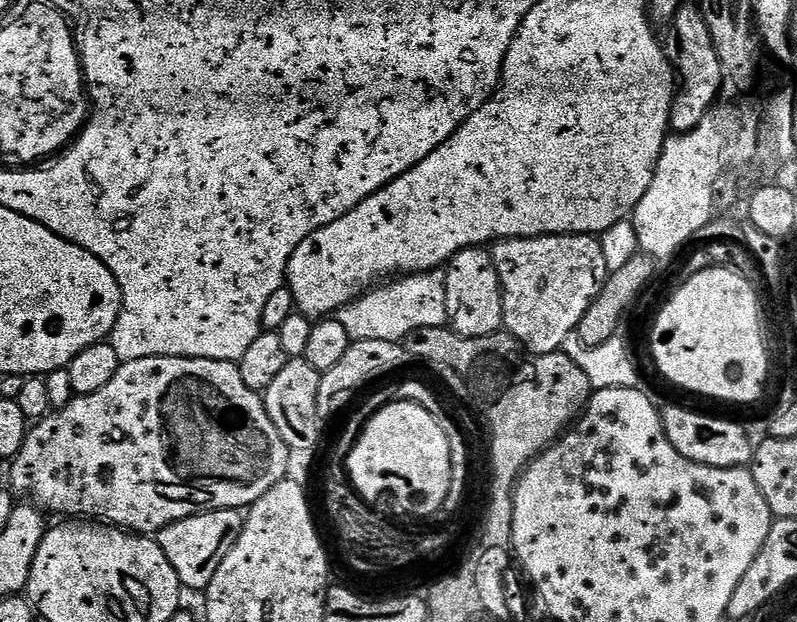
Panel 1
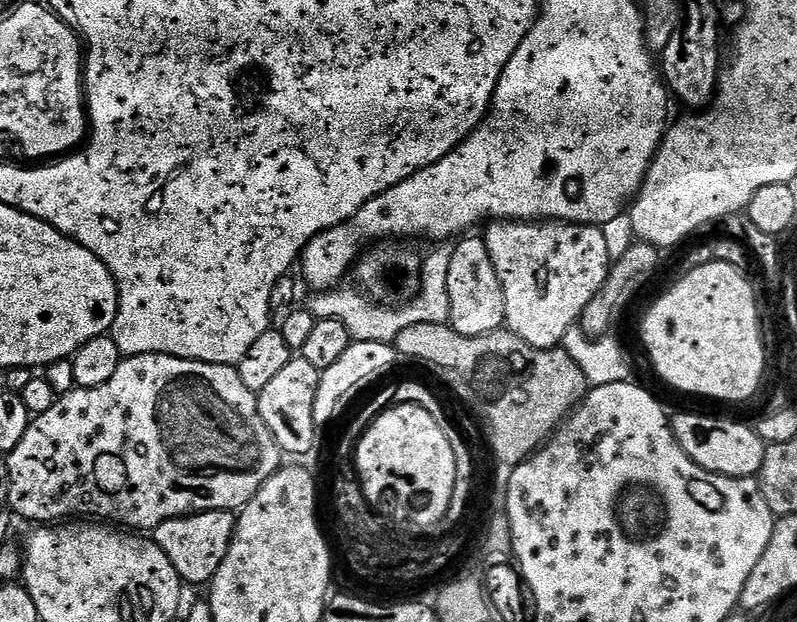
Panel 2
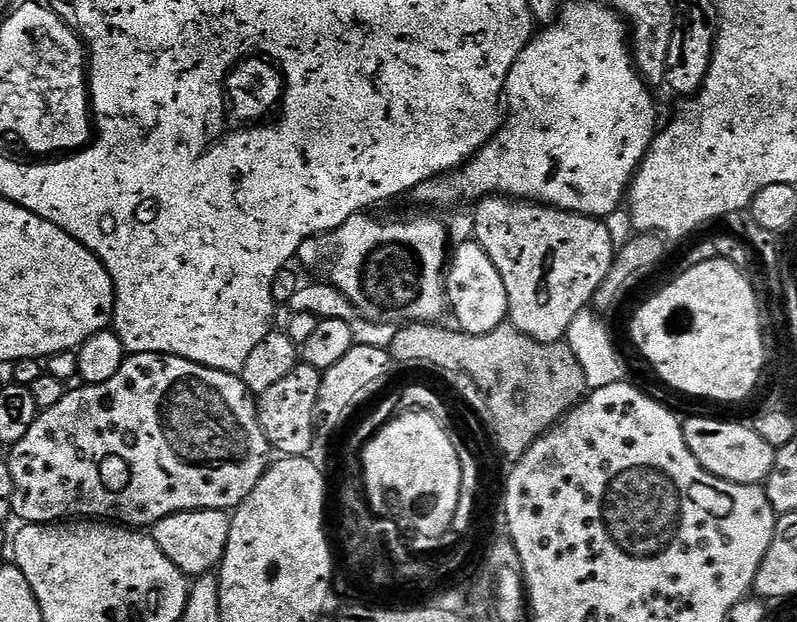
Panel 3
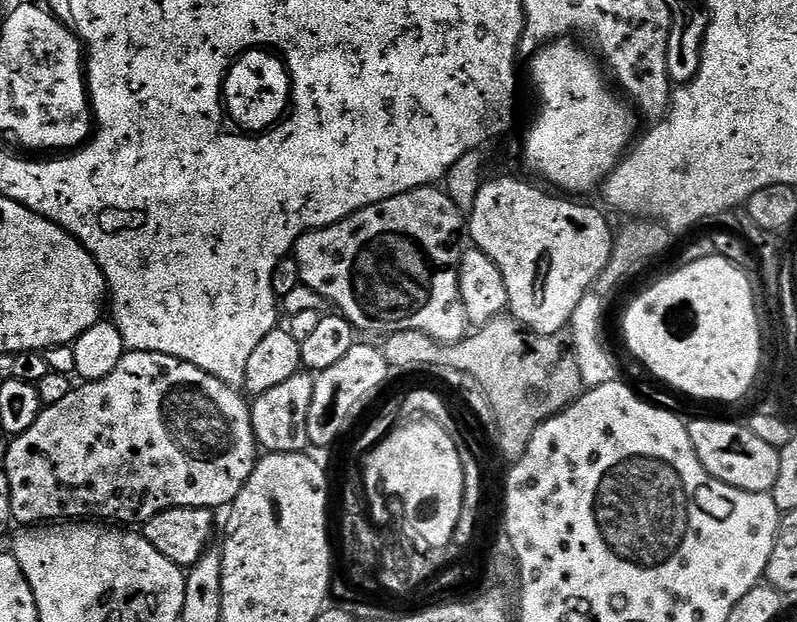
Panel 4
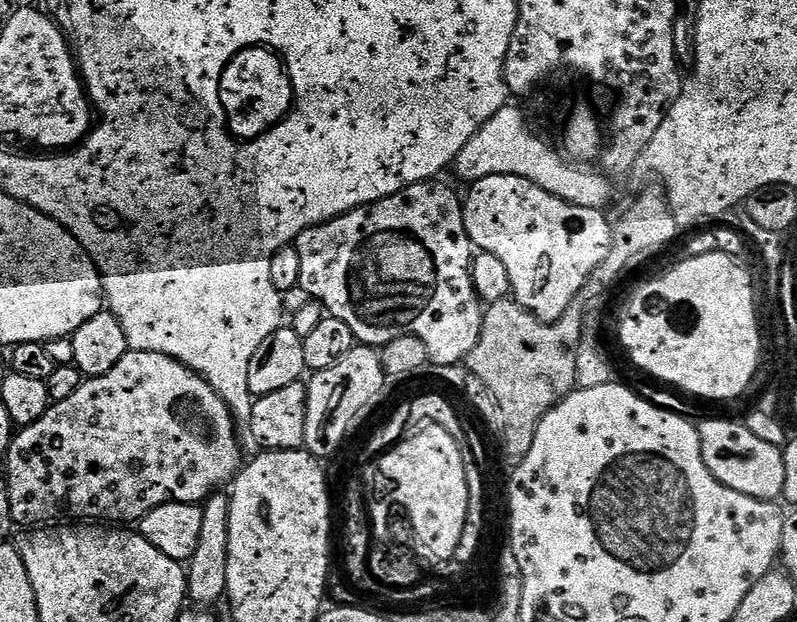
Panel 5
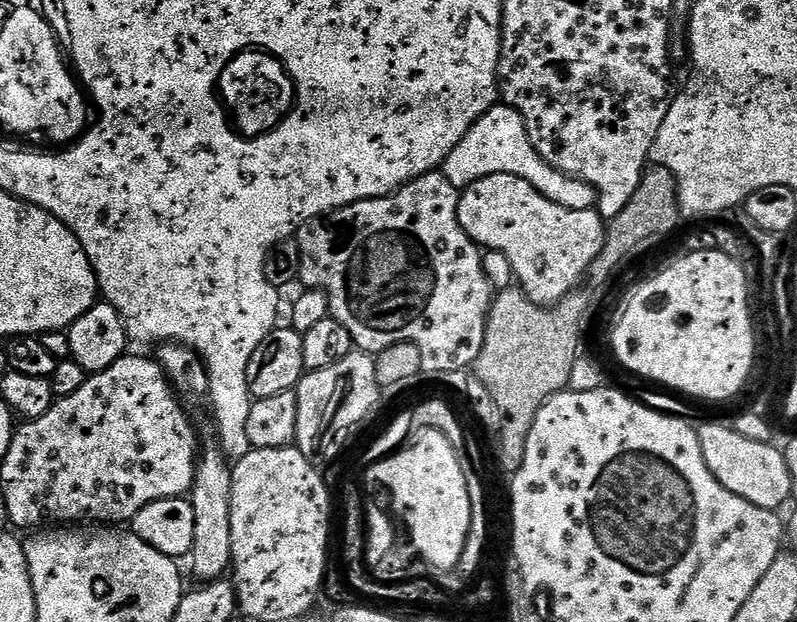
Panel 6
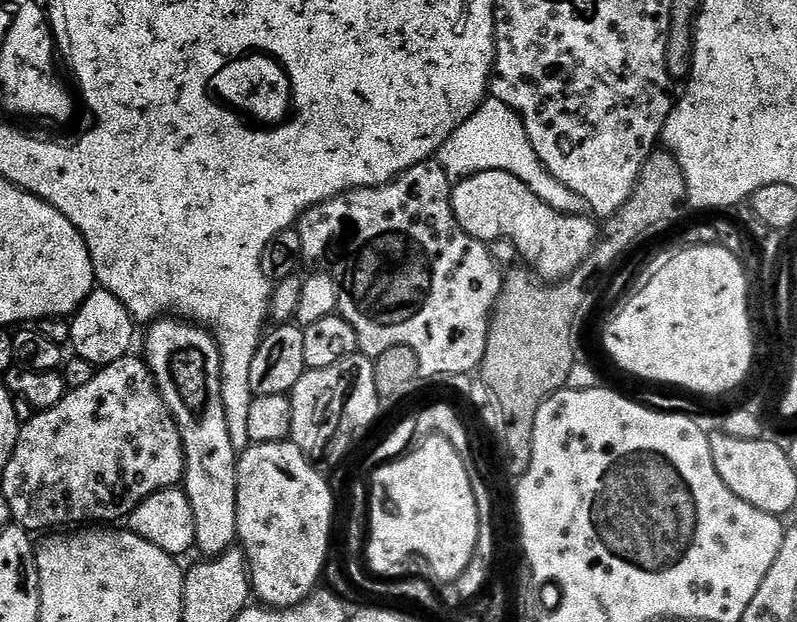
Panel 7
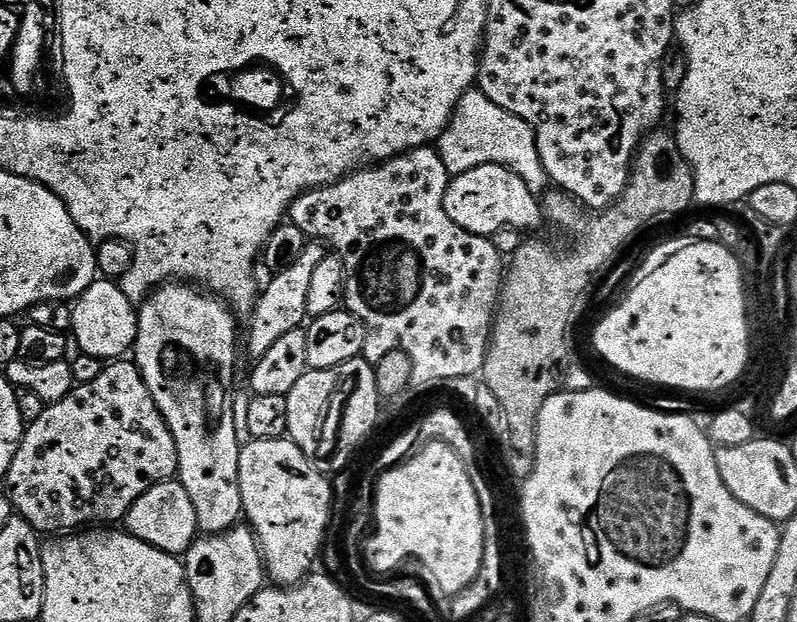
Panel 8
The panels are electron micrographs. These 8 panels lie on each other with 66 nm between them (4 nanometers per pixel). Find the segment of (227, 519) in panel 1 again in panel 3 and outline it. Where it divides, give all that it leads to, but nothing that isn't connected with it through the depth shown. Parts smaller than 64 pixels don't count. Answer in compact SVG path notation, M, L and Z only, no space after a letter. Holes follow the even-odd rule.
M203 508L197 512L179 512L162 518L151 525L152 540L178 566L178 570L189 578L209 575L219 569L220 560L226 550L226 542L230 538L232 525L229 513L219 508Z

